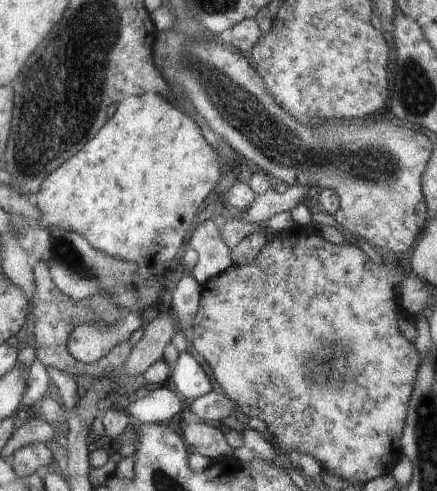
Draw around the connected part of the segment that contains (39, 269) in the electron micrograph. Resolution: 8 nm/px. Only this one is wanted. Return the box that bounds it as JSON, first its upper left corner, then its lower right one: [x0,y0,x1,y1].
[29,258,134,376]

